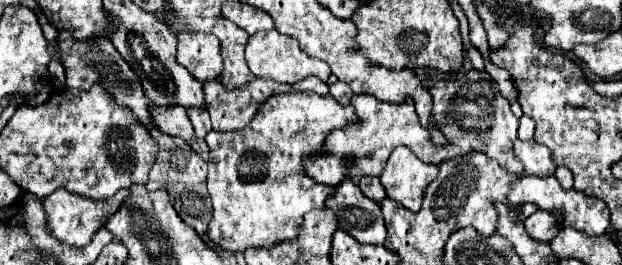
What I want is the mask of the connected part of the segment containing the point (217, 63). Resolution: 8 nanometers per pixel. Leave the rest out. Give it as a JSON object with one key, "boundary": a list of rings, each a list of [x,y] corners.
{"boundary":[[[180,32],[176,60],[184,68],[188,68],[188,72],[192,72],[196,80],[204,84],[206,80],[212,80],[220,74],[220,68],[222,68],[220,44],[216,36]]]}

